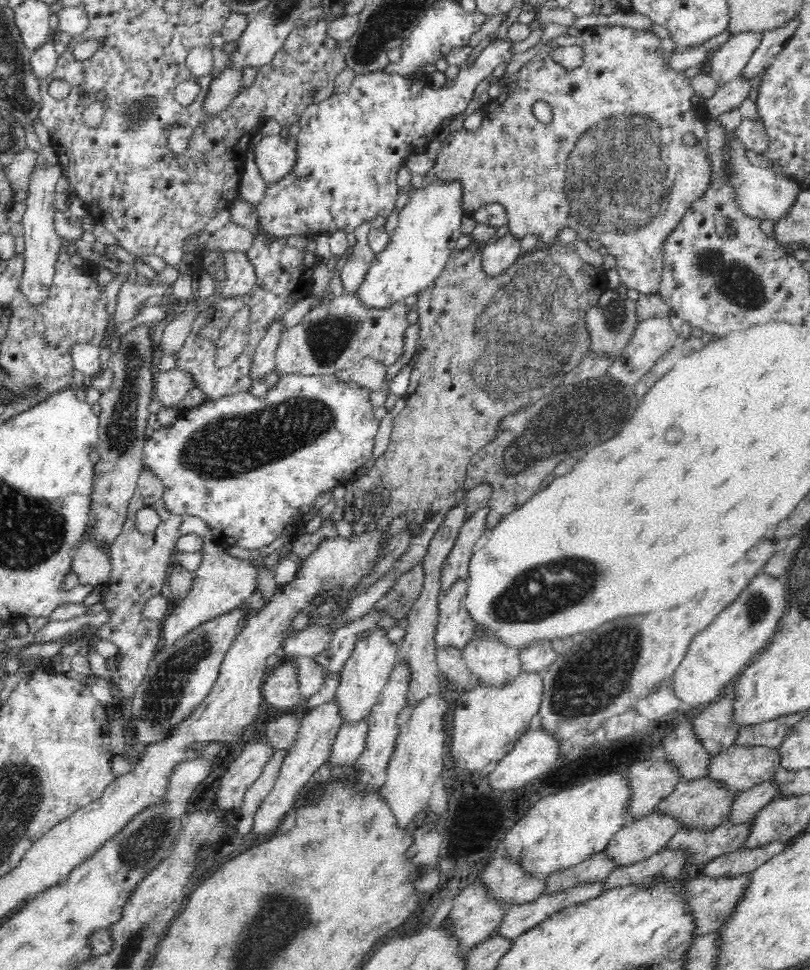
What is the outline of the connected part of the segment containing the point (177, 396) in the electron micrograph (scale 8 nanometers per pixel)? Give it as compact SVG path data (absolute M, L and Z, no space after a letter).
M176 368L161 371L153 379L154 406L158 409L177 408L180 401L186 398L190 388L194 386L195 382Z

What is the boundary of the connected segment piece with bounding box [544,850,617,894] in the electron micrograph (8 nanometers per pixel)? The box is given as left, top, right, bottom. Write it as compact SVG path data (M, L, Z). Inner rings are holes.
M606 850L591 854L574 866L550 873L547 876L544 894L546 891L564 890L576 883L604 881L616 867L617 862Z

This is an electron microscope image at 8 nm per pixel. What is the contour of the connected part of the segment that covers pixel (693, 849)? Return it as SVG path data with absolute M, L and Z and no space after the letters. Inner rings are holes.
M726 820L711 829L683 827L674 834L666 847L688 849L689 864L707 864L715 856L742 847L752 832L752 826L752 821L730 823L730 820Z

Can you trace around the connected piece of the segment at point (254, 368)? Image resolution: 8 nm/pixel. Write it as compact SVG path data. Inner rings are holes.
M278 320L262 336L253 354L253 362L250 370L252 381L260 381L264 379L266 374L275 370L275 354L281 334L281 324Z

